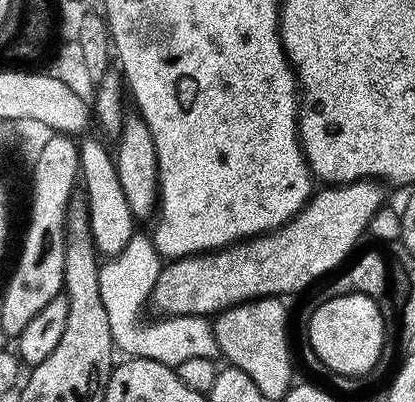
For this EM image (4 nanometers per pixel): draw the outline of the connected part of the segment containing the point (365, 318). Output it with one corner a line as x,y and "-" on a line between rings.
344,295
318,302
309,319
309,347
329,371
337,375
365,375
381,359
385,347
385,319
381,316
381,303
366,295

